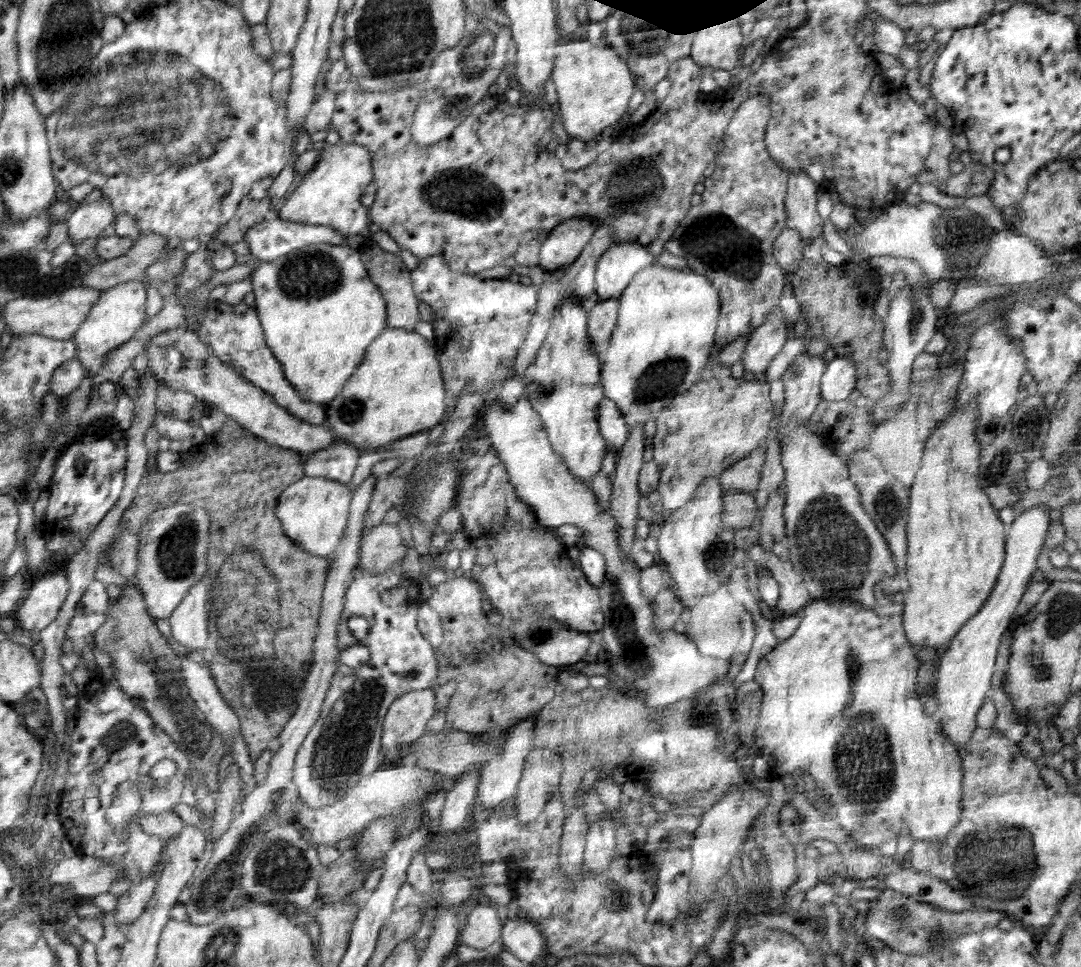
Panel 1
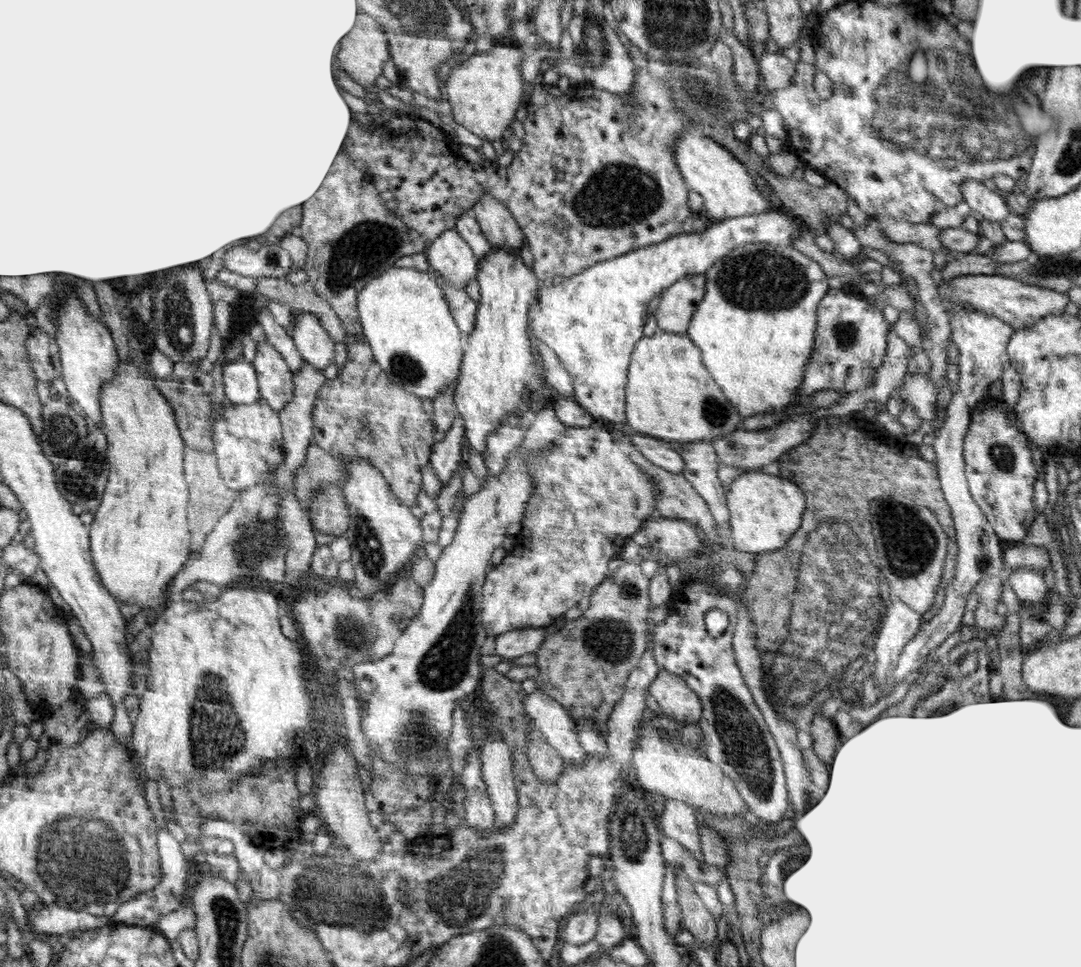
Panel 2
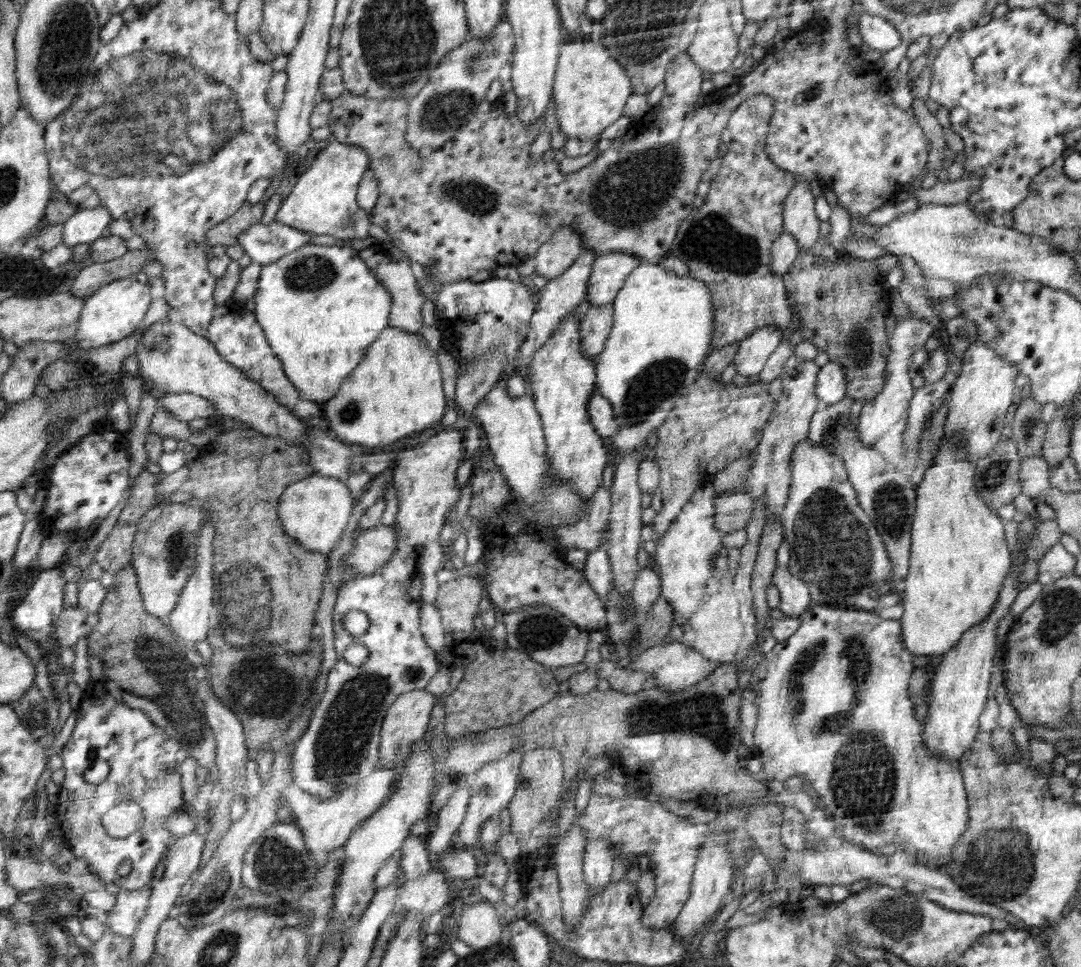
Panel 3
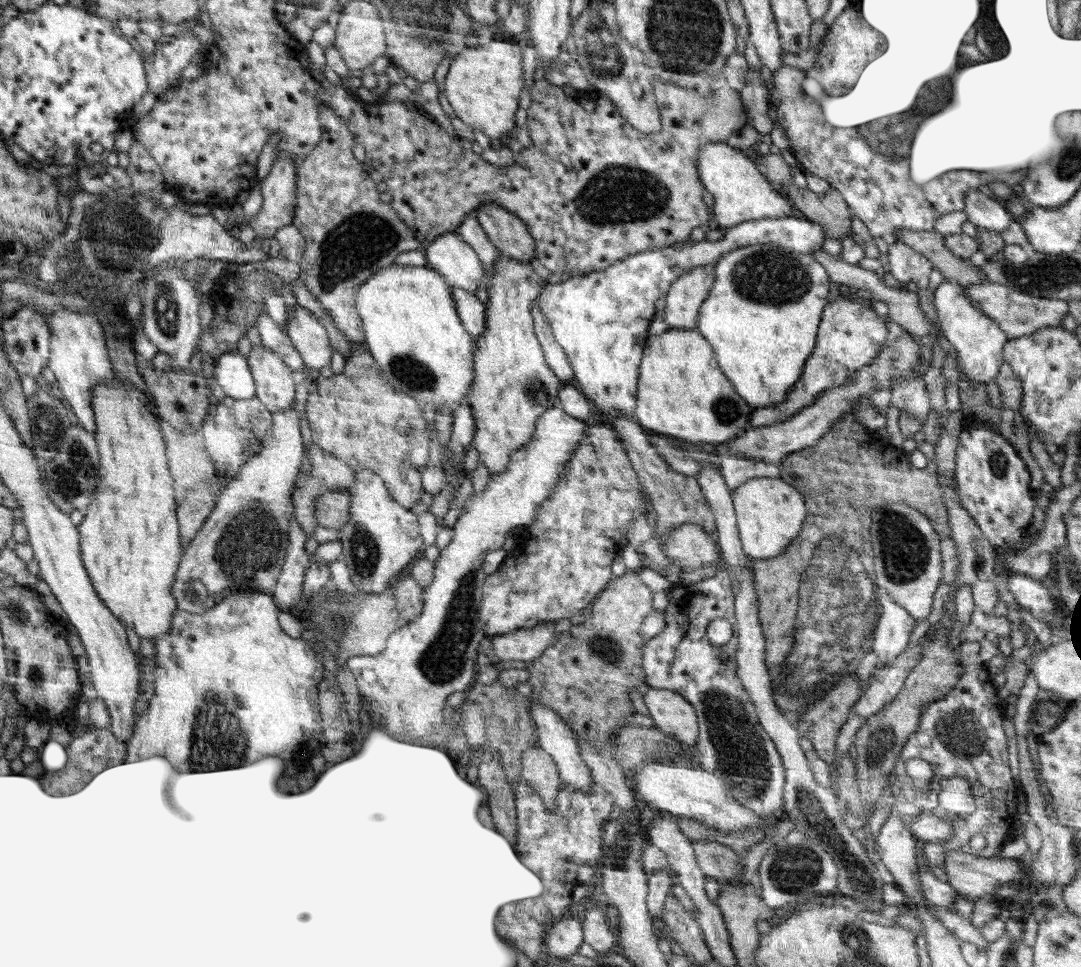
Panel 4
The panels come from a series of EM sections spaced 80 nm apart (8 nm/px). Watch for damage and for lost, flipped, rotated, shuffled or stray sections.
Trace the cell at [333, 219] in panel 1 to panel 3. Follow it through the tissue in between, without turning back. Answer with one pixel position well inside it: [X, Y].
[323, 201]

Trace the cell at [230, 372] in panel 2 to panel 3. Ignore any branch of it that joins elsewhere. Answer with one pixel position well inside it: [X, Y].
[830, 383]

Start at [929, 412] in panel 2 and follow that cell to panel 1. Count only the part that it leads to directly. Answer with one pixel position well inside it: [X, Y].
[180, 405]

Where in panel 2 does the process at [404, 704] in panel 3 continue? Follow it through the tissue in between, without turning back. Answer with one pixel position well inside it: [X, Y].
[678, 701]

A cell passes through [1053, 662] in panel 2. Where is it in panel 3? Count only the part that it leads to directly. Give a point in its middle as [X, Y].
[1, 672]

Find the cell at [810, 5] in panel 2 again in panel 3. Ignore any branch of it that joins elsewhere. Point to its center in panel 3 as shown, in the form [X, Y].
[248, 14]

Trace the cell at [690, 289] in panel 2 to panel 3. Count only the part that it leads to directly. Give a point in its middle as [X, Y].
[393, 271]

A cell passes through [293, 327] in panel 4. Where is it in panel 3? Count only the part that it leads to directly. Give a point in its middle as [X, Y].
[752, 352]

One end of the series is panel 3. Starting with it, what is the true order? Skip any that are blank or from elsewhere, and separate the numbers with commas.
3, 1, 4, 2

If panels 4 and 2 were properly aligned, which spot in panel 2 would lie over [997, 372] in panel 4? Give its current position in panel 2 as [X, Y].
[1003, 366]

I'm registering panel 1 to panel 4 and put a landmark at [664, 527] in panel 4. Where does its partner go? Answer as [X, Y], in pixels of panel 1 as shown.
[416, 527]

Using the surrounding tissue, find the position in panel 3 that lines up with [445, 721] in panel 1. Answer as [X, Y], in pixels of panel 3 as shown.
[445, 721]

